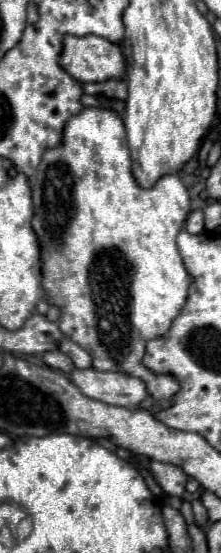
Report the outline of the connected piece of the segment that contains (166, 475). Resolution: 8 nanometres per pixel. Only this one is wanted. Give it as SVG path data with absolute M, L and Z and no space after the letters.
M151 461L149 463L151 473L155 475L155 481L159 483L159 487L167 493L167 495L175 495L181 497L185 491L185 481L187 475L179 465L173 463L159 463L159 461Z

